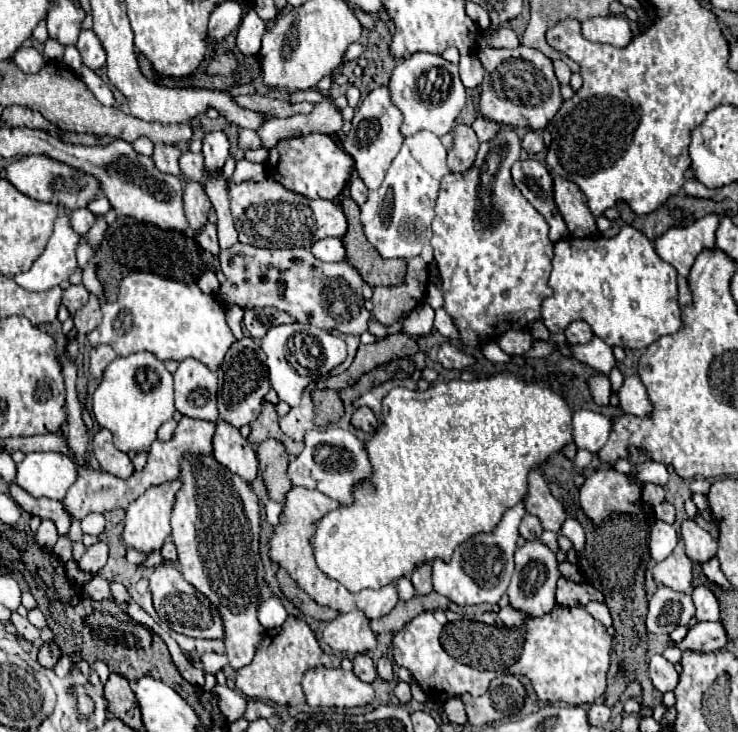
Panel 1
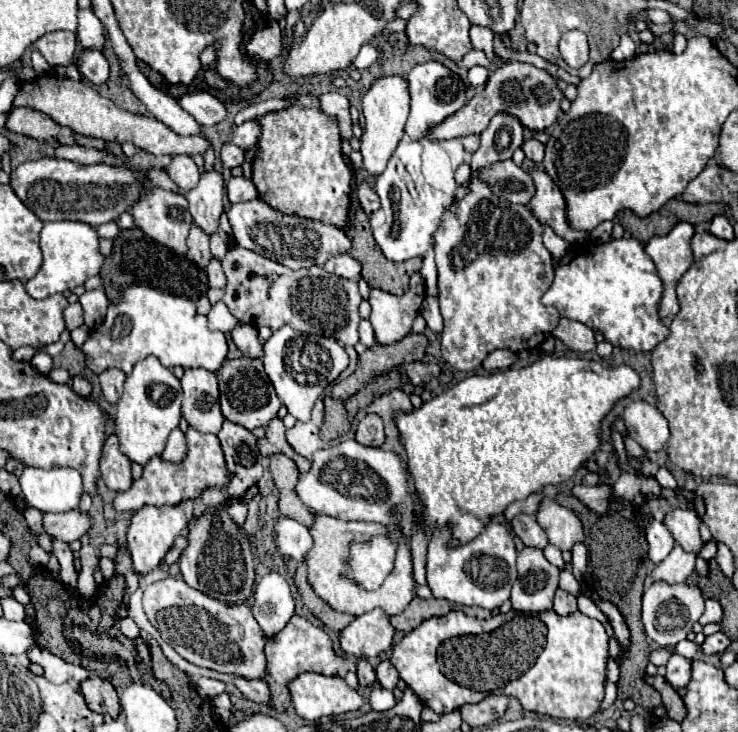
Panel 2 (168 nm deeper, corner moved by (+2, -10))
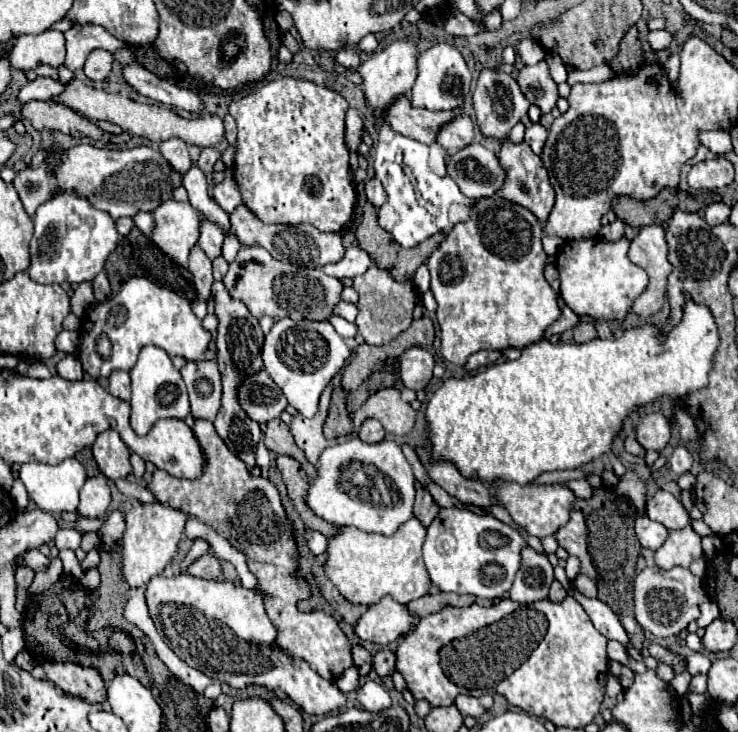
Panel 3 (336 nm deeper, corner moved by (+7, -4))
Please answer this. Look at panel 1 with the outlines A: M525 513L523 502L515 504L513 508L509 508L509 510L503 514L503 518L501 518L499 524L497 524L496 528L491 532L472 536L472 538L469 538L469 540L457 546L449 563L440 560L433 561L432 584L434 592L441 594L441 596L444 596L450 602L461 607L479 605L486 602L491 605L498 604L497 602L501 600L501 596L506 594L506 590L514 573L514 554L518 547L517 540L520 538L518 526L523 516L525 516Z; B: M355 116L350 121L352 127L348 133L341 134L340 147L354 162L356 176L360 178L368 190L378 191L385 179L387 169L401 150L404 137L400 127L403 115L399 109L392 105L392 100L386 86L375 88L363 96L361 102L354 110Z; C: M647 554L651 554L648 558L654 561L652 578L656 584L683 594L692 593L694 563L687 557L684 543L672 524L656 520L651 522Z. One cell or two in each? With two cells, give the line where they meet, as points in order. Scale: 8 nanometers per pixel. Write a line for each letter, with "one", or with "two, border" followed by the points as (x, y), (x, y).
A: one
B: one
C: two, border (679, 538), (670, 554), (654, 563)

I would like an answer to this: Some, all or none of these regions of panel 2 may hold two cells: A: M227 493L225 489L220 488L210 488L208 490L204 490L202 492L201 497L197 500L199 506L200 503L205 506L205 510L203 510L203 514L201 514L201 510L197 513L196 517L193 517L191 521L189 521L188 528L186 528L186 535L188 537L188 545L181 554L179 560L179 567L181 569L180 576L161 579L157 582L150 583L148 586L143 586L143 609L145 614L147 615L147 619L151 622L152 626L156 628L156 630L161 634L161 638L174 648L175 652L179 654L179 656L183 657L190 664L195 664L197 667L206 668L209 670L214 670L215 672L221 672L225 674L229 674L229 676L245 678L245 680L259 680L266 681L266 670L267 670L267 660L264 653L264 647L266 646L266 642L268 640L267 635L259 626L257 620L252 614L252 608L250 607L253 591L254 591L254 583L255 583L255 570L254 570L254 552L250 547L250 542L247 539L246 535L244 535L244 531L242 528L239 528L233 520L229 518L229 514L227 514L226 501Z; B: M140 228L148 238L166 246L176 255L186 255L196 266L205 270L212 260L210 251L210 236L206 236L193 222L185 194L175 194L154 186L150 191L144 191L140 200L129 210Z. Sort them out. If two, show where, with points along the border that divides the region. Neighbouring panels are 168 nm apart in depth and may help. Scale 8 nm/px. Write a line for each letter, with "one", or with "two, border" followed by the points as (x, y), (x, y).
A: two, border (180, 576), (192, 587), (217, 599), (223, 599), (231, 603), (248, 601)
B: two, border (193, 222), (185, 241), (187, 246), (186, 254)

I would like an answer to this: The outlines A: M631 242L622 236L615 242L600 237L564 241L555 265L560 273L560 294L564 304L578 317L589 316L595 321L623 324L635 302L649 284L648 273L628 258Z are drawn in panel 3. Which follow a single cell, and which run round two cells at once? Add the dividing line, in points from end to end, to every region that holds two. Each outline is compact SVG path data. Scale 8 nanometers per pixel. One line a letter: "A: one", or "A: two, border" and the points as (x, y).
A: one

